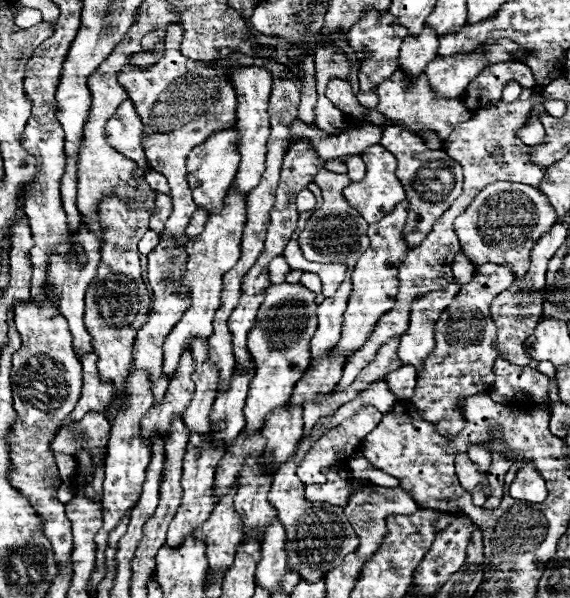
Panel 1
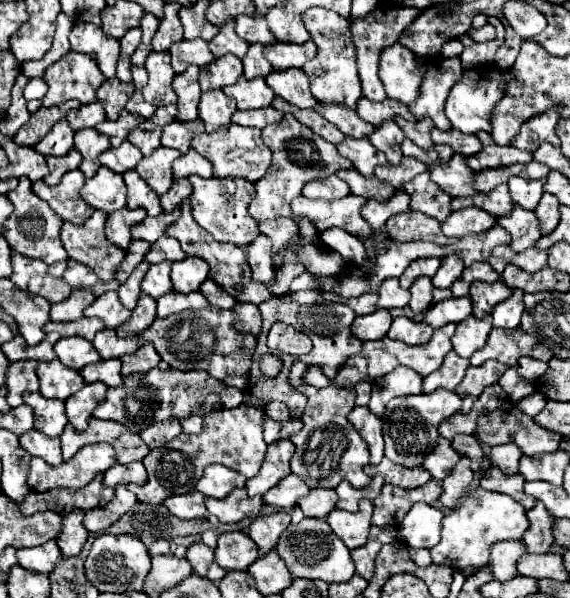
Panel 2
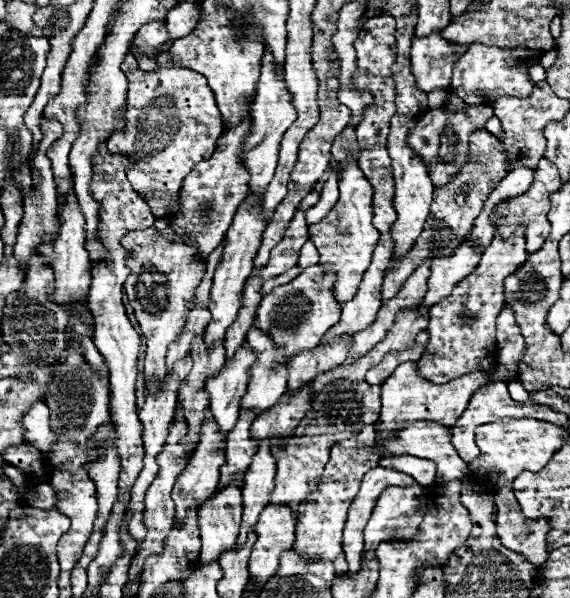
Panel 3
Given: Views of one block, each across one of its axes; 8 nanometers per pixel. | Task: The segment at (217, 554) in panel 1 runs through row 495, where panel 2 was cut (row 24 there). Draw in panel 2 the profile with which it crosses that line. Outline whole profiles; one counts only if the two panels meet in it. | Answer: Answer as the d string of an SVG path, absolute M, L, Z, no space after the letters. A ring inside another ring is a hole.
M228 20L228 24L220 28L216 38L210 40L210 52L214 54L214 58L222 58L224 54L234 54L242 58L248 52L248 48L250 44L244 44L244 40L240 40L240 36L236 34L234 20Z

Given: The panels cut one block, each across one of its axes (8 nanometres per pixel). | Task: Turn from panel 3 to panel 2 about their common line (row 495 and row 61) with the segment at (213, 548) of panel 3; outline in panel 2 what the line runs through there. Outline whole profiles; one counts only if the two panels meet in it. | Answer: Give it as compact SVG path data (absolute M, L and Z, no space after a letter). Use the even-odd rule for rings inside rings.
M224 56L224 60L214 60L208 68L200 70L200 88L202 92L222 90L230 84L236 84L242 76L242 60L236 56Z

